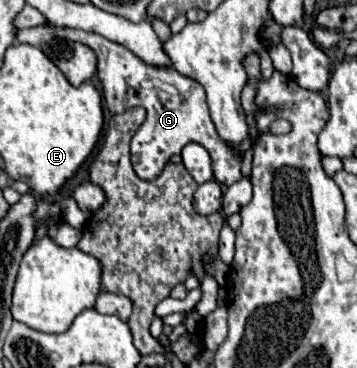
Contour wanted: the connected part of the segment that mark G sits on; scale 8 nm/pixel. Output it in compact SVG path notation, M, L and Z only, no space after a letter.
M40 24L34 28L22 28L16 30L16 40L40 46L42 42L48 42L52 38L64 38L74 40L90 46L98 56L98 78L102 84L106 106L112 114L122 114L124 110L132 106L144 106L148 116L146 122L138 128L136 136L132 138L132 164L136 174L142 180L154 180L158 172L162 172L162 166L166 160L170 160L174 154L180 154L182 148L190 142L196 142L204 146L212 158L214 178L216 182L224 186L232 186L242 178L240 174L240 162L238 156L230 156L230 148L222 144L220 136L216 134L214 122L210 118L208 106L206 106L206 94L204 88L182 74L178 74L174 68L156 68L144 64L138 56L134 56L128 48L122 44L116 44L112 40L106 40L104 36L98 36L94 32L84 32L78 28L60 28L52 24Z

